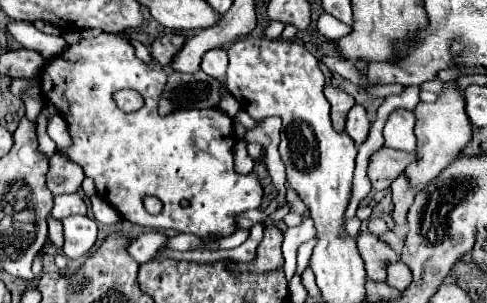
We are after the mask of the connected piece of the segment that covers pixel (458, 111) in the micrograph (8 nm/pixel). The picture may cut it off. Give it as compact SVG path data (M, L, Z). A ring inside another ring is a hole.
M457 84L445 86L435 102L419 102L415 106L415 136L417 136L417 146L415 146L415 162L411 162L405 172L409 182L419 188L433 178L449 164L451 154L461 152L469 140L471 140L471 122L465 112L465 98L463 92Z

